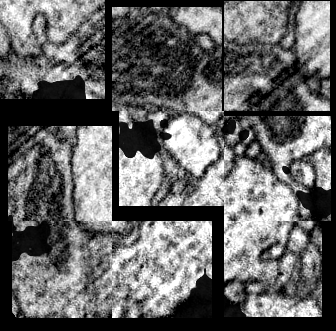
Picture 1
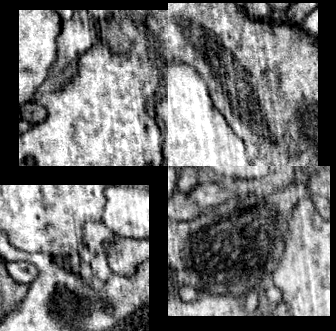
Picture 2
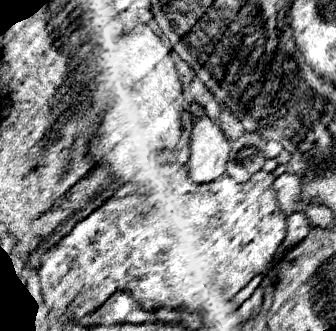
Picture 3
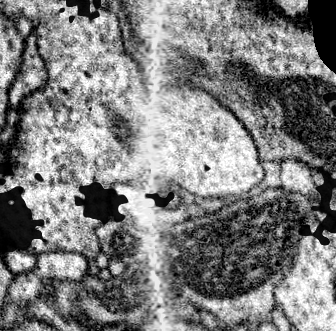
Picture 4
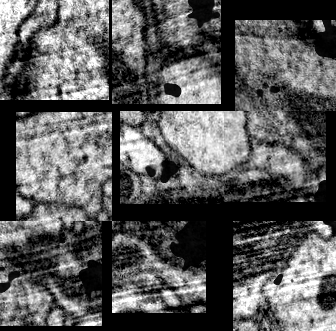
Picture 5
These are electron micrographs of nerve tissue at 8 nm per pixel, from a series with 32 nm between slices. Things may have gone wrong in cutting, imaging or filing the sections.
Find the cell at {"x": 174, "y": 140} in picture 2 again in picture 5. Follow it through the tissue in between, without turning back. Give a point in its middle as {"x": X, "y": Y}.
{"x": 208, "y": 116}

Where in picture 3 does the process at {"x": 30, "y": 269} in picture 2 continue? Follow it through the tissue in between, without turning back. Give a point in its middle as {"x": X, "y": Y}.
{"x": 299, "y": 227}

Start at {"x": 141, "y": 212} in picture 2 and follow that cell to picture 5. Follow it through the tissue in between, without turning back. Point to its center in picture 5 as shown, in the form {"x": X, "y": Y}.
{"x": 131, "y": 148}

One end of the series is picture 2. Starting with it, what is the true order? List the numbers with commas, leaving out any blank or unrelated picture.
2, 1, 3, 4, 5

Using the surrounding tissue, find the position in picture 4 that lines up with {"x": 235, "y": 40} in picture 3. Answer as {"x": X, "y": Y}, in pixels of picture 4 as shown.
{"x": 216, "y": 263}

